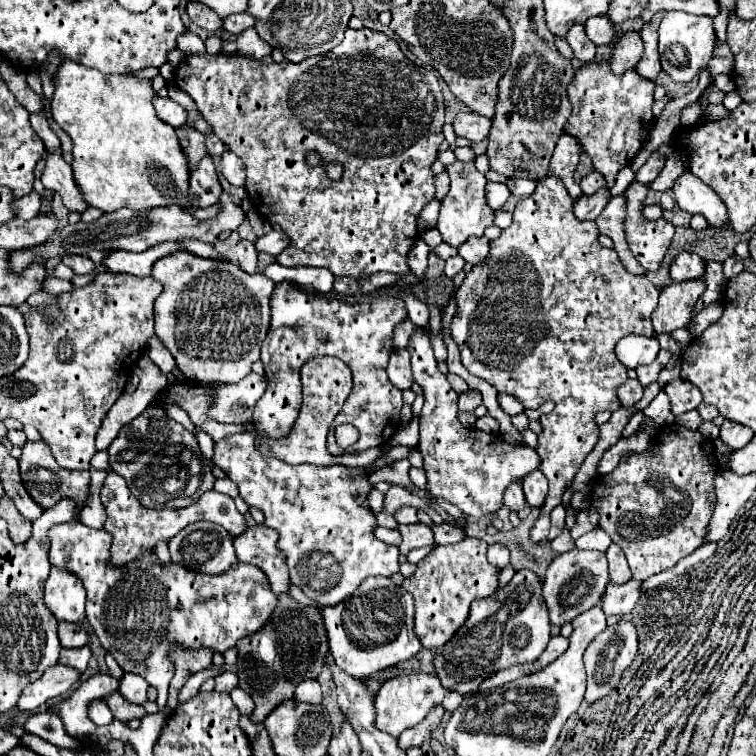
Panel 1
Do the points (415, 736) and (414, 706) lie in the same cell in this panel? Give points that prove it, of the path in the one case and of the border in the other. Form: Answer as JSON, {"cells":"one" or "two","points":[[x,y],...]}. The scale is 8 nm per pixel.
{"cells":"two","points":[[397,739],[402,735],[402,732],[412,729],[420,722],[423,722],[427,715],[433,714],[437,705],[442,705]]}

